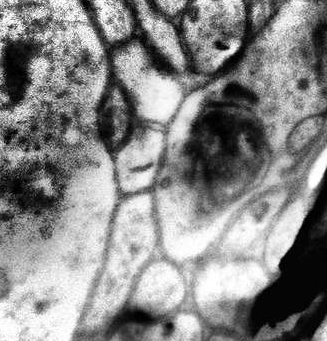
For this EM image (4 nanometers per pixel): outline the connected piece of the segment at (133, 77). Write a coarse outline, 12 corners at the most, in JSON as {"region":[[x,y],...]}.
{"region":[[139,40],[112,51],[136,119],[168,126],[187,96]]}

